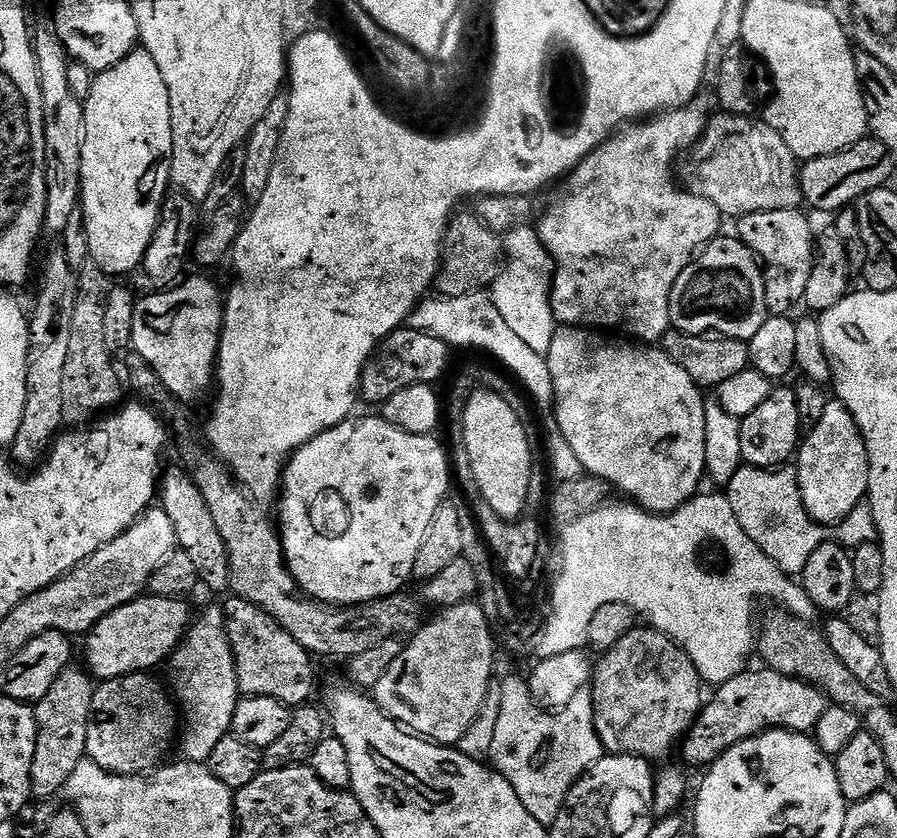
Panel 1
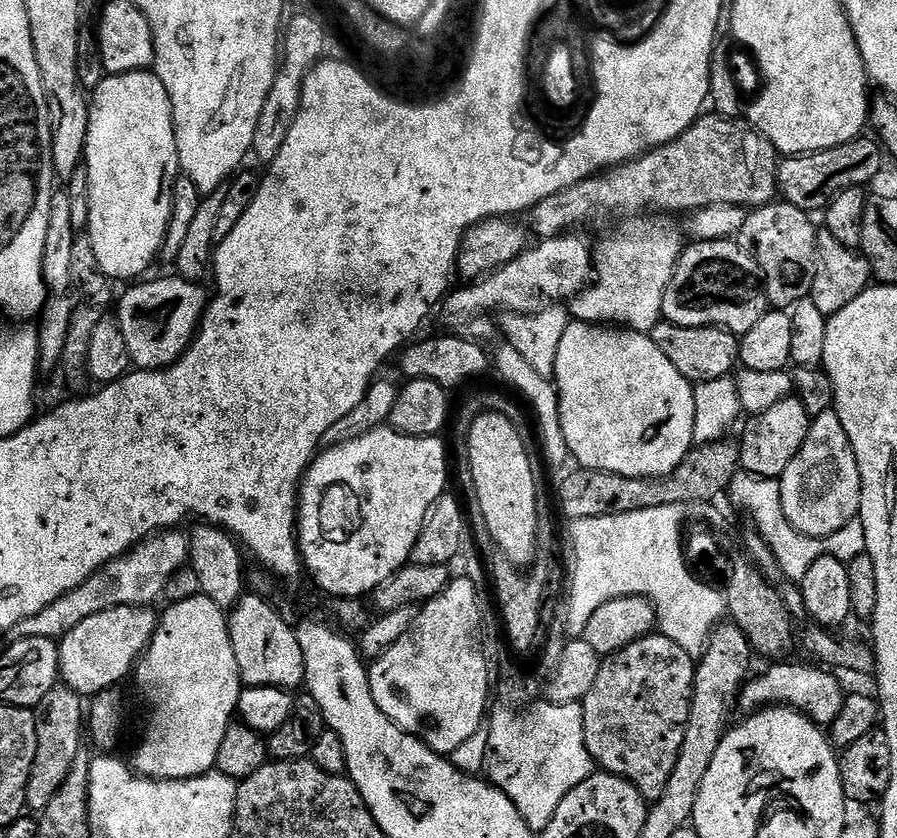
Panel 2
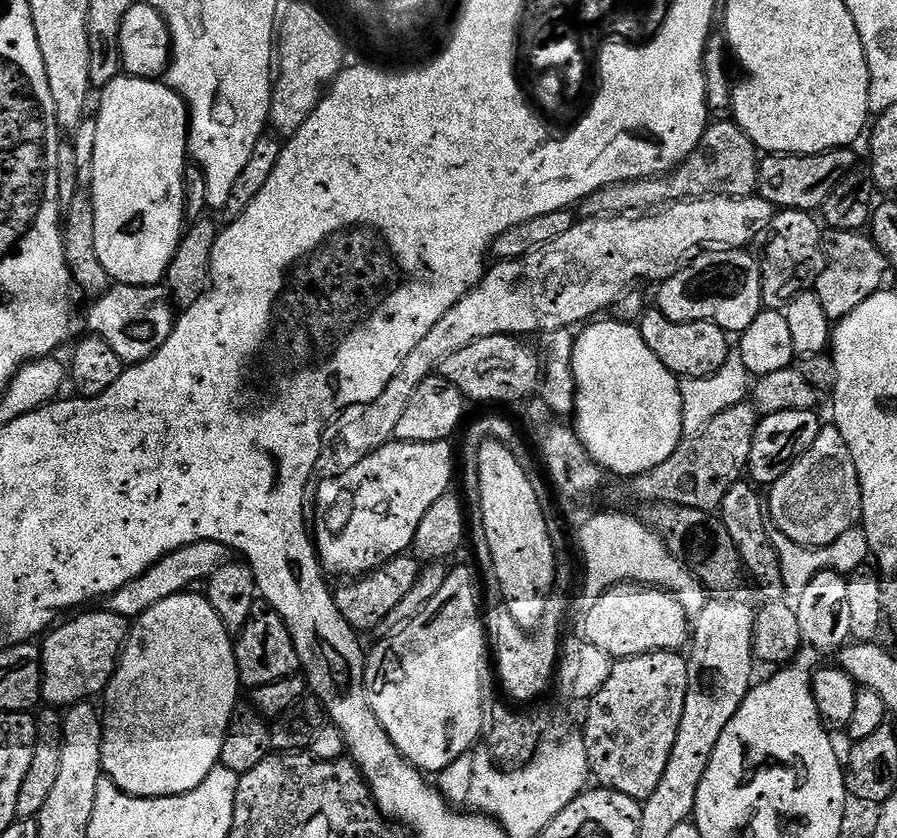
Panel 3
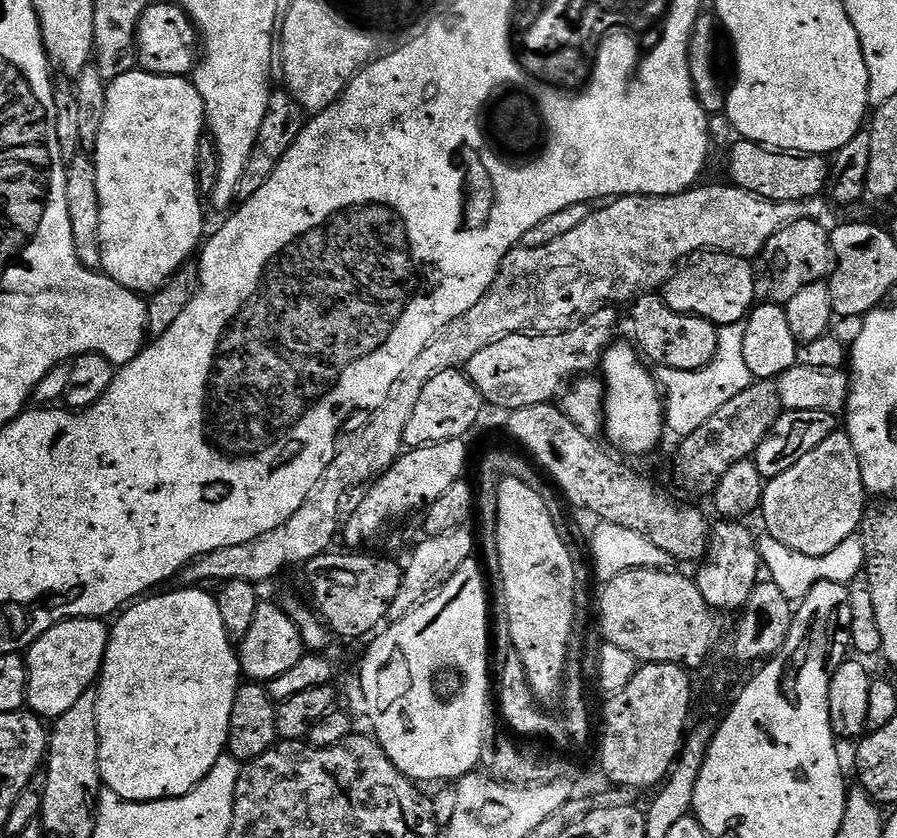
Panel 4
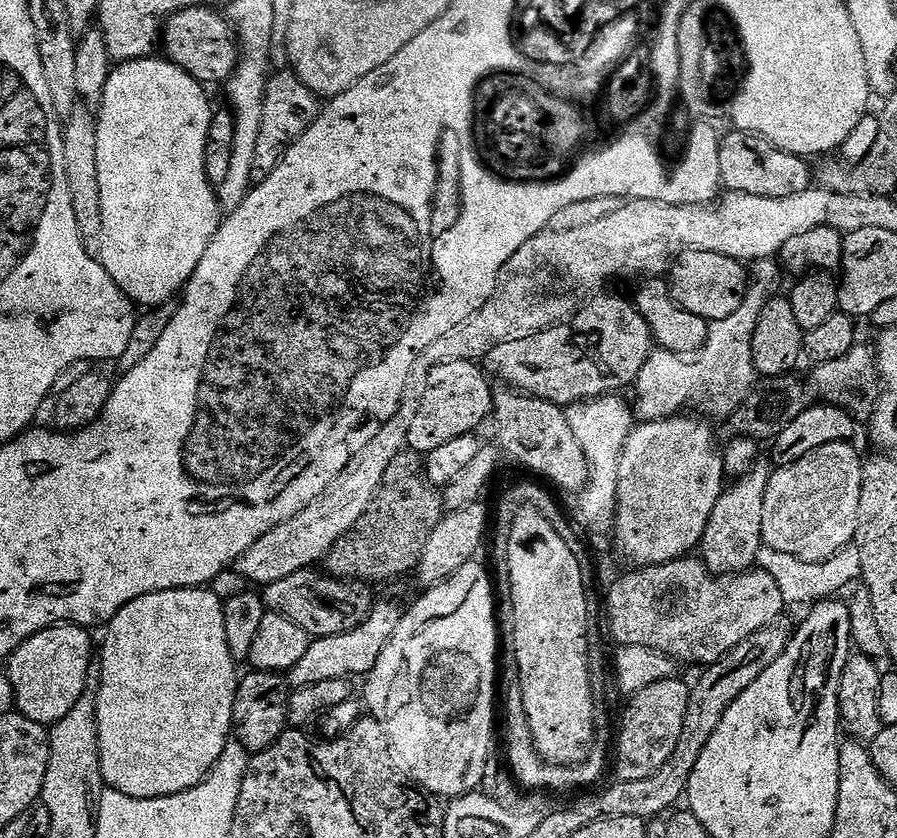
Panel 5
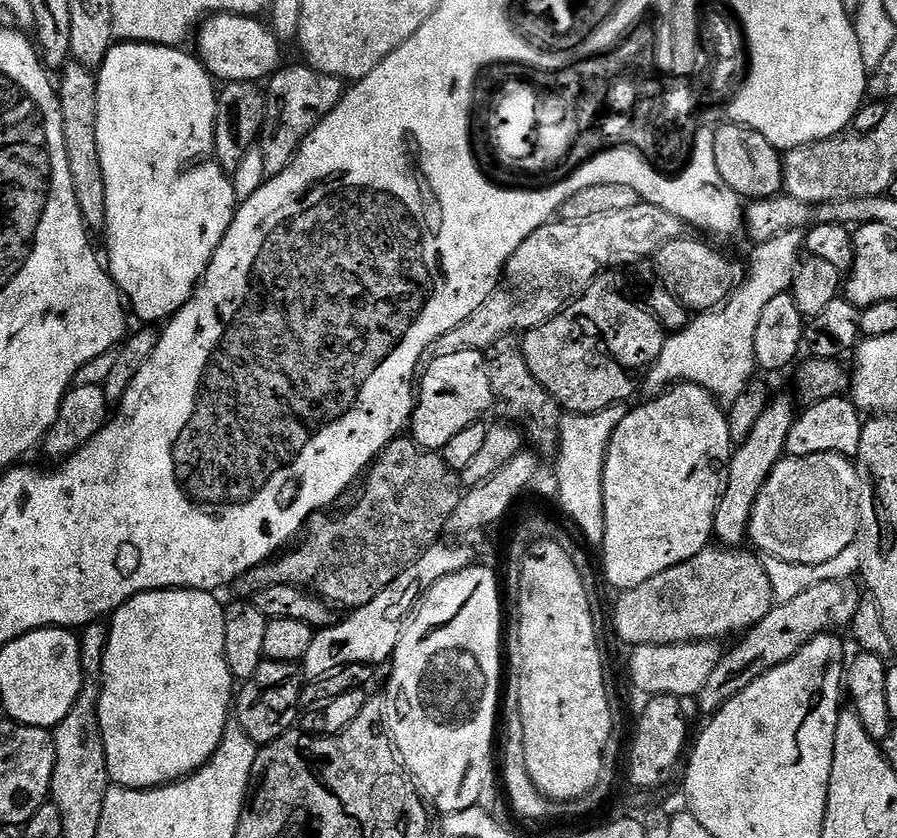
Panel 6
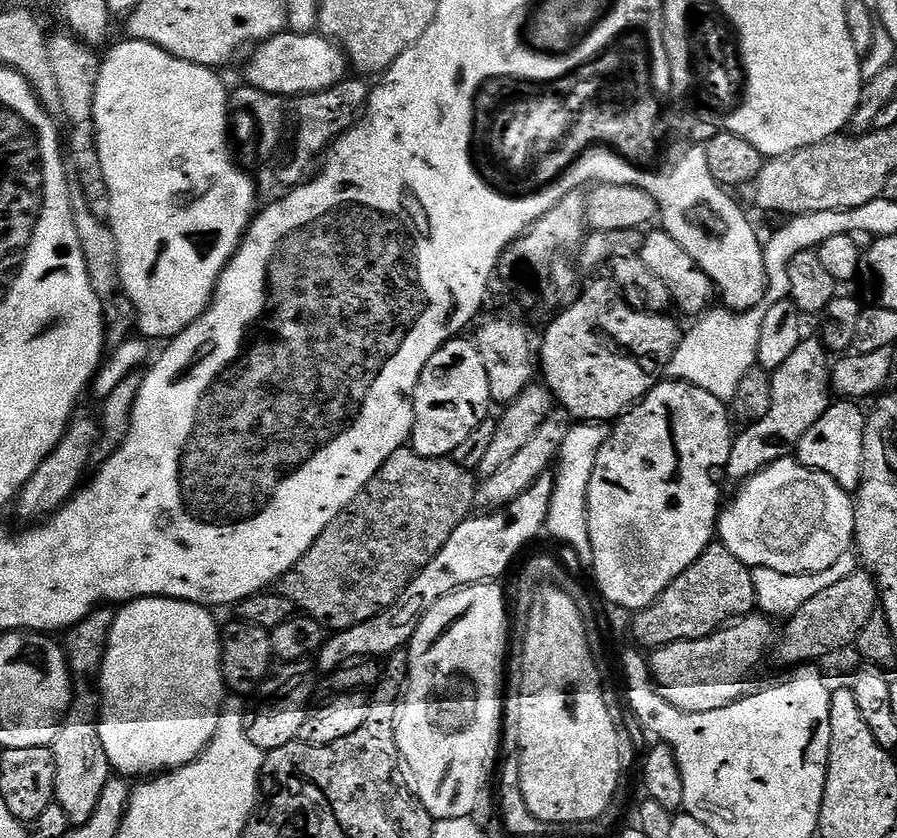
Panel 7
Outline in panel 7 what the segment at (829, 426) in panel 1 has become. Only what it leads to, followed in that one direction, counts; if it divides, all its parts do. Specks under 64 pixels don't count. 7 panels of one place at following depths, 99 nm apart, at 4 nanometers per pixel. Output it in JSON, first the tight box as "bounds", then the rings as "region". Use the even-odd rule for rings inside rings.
{"bounds":[718,458,856,574],"region":[[[781,458],[743,481],[739,488],[740,493],[733,498],[732,505],[720,513],[718,540],[749,568],[770,567],[788,574],[824,574],[853,547],[856,501],[853,493],[830,474],[809,468],[795,458]]]}

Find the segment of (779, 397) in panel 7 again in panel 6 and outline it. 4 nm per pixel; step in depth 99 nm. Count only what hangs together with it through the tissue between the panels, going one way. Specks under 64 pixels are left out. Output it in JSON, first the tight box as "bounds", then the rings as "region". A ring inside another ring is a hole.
{"bounds":[712,399,797,546],"region":[[[769,399],[765,412],[758,418],[746,442],[733,451],[732,460],[728,463],[728,478],[724,492],[720,495],[712,527],[715,539],[721,545],[740,546],[743,545],[743,540],[749,539],[748,527],[754,510],[754,502],[762,486],[770,478],[774,466],[785,455],[786,438],[790,434],[790,426],[795,422],[797,415],[797,409],[792,409],[790,401]]]}

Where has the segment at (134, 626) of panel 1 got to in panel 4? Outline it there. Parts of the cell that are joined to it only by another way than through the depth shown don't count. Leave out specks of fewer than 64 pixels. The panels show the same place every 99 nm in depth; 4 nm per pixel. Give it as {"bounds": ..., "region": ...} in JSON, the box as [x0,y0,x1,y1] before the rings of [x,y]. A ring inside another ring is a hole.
{"bounds":[26,619,110,718],"region":[[[103,619],[63,620],[26,649],[28,666],[27,707],[41,718],[66,714],[99,681],[106,658],[110,628]]]}

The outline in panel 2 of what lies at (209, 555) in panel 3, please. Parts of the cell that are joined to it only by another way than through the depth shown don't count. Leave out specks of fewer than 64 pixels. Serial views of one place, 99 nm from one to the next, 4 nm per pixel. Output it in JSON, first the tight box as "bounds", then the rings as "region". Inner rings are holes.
{"bounds":[10,530,192,641],"region":[[[169,530],[141,540],[125,556],[119,556],[117,560],[109,560],[103,568],[93,572],[92,577],[82,582],[82,586],[78,586],[73,592],[58,598],[58,602],[46,606],[46,610],[18,622],[18,626],[14,626],[10,634],[11,639],[50,638],[59,641],[67,632],[74,630],[78,622],[86,622],[90,614],[98,614],[122,606],[139,608],[155,605],[155,600],[163,597],[167,583],[174,578],[176,572],[184,570],[189,563],[192,541],[182,533],[183,531],[180,530]]]}

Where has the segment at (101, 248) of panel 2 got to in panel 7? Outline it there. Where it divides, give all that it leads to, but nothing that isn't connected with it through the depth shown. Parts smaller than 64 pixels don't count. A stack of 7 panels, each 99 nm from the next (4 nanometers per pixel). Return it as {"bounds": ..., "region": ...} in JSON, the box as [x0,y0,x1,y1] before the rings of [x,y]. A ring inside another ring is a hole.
{"bounds":[94,39,257,342],"region":[[[125,39],[125,44],[116,44],[108,52],[108,57],[103,57],[100,65],[100,77],[96,83],[96,93],[94,94],[94,122],[96,123],[96,149],[98,150],[98,158],[102,162],[102,174],[106,174],[106,186],[110,190],[110,214],[107,223],[112,229],[116,245],[118,246],[118,262],[120,263],[120,287],[123,295],[128,295],[128,300],[132,303],[132,308],[136,311],[136,324],[140,327],[138,330],[141,337],[147,338],[149,341],[167,342],[172,337],[177,336],[182,330],[189,328],[204,311],[207,310],[209,304],[212,303],[213,296],[216,295],[216,284],[220,281],[220,275],[224,273],[225,266],[232,261],[232,256],[236,249],[240,247],[240,241],[244,239],[245,232],[248,231],[248,225],[254,219],[254,213],[257,211],[256,204],[256,188],[252,185],[252,180],[232,161],[232,152],[228,149],[228,92],[224,89],[224,84],[219,80],[217,73],[210,68],[203,68],[201,64],[195,64],[189,60],[179,60],[177,56],[171,56],[165,52],[163,48],[156,44],[148,44],[145,40]]]}

